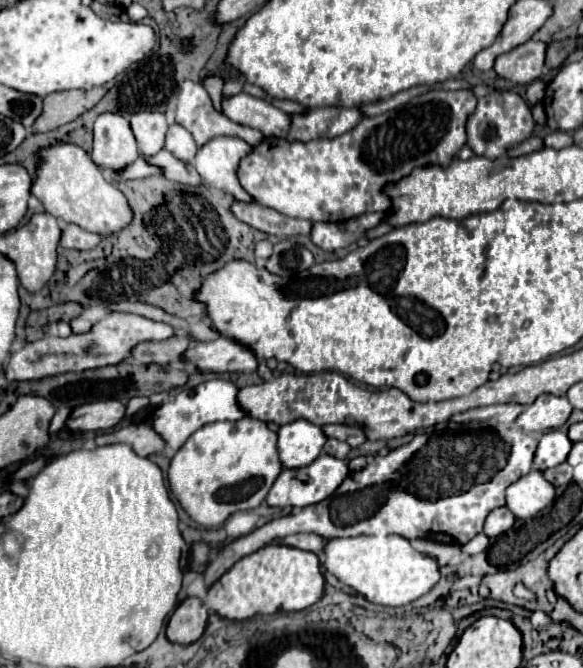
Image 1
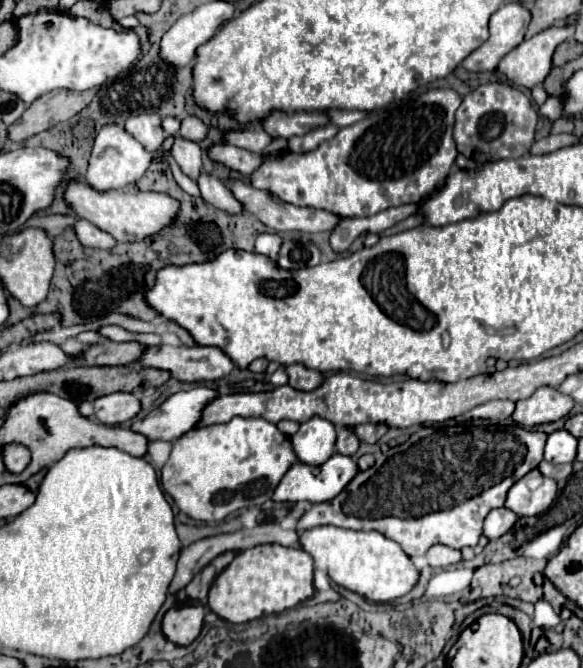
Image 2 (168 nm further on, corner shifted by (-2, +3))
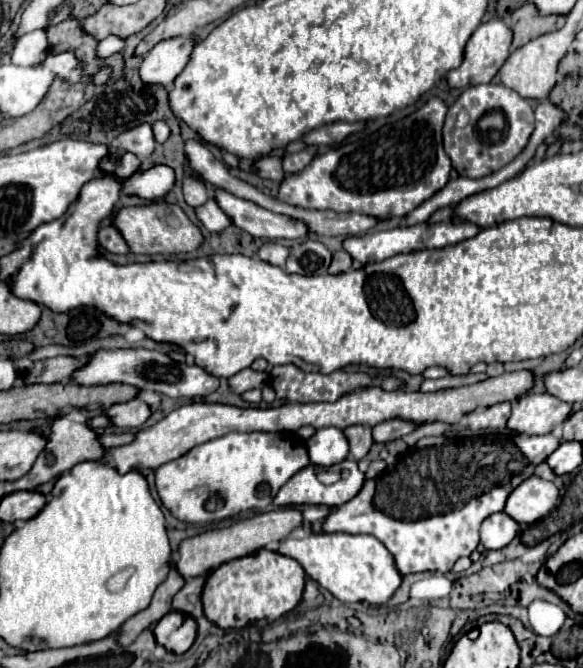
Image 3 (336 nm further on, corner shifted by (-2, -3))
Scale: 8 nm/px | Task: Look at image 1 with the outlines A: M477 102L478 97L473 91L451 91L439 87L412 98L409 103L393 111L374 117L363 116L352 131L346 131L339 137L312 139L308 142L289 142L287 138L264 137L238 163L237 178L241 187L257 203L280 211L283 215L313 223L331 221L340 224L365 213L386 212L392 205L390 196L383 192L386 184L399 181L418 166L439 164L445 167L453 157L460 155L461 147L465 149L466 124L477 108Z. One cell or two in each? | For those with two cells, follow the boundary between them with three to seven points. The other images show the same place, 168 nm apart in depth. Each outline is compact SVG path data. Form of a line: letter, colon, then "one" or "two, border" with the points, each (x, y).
A: one

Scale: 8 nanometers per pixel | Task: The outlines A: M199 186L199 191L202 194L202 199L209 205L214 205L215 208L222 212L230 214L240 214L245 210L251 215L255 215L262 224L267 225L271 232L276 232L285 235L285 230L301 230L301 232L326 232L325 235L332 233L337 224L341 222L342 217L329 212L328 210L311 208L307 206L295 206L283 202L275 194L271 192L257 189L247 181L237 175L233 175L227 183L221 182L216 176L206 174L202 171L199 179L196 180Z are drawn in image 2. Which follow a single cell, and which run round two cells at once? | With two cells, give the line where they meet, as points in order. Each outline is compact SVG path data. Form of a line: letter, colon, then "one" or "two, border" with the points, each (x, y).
A: two, border (225, 184), (235, 196), (245, 209)

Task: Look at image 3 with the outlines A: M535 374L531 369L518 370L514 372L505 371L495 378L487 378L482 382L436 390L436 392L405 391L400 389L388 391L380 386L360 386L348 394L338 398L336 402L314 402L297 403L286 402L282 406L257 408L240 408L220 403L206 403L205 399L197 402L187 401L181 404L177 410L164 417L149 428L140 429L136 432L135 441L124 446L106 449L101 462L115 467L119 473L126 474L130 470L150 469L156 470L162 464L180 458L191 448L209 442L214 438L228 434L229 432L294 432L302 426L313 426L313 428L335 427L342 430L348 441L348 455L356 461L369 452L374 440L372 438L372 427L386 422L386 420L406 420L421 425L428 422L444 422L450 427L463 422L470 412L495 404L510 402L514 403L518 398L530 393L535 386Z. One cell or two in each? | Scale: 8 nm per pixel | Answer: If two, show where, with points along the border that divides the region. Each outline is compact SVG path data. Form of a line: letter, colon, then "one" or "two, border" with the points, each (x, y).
A: two, border (371, 427), (363, 424), (352, 424), (342, 430)

